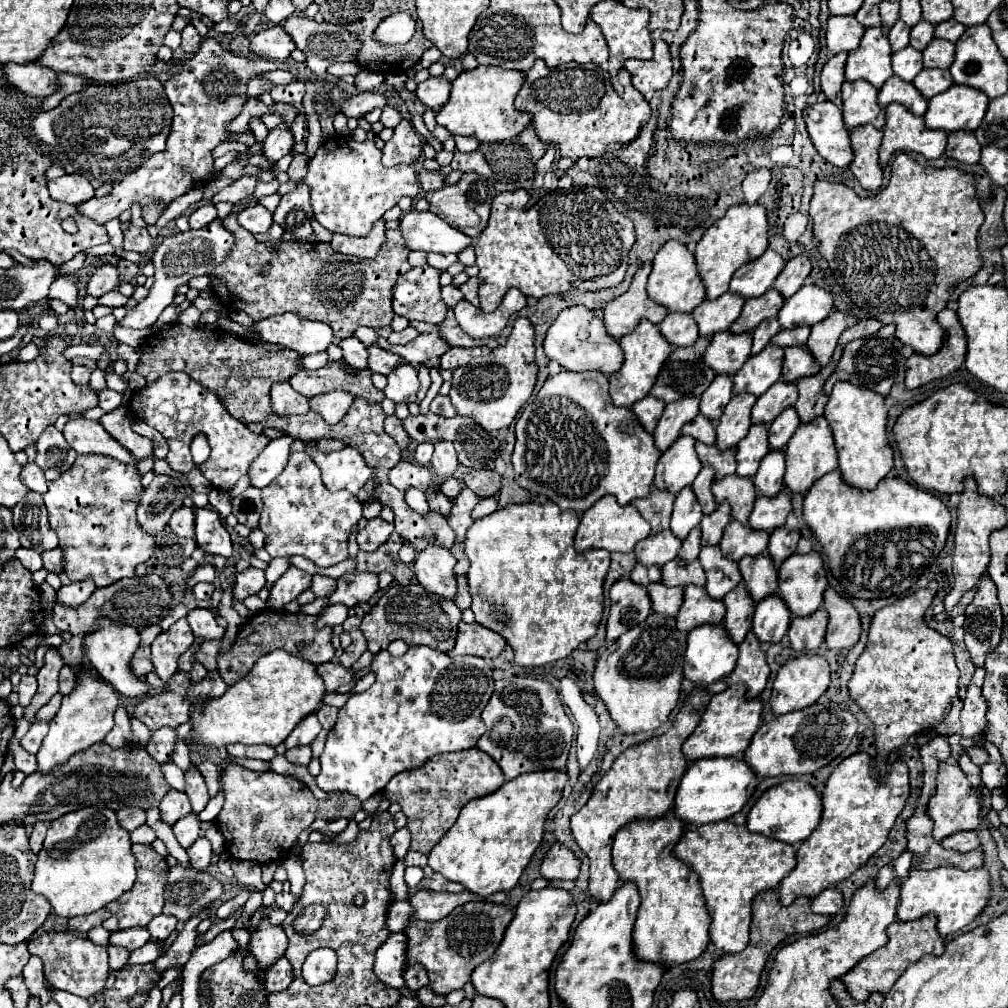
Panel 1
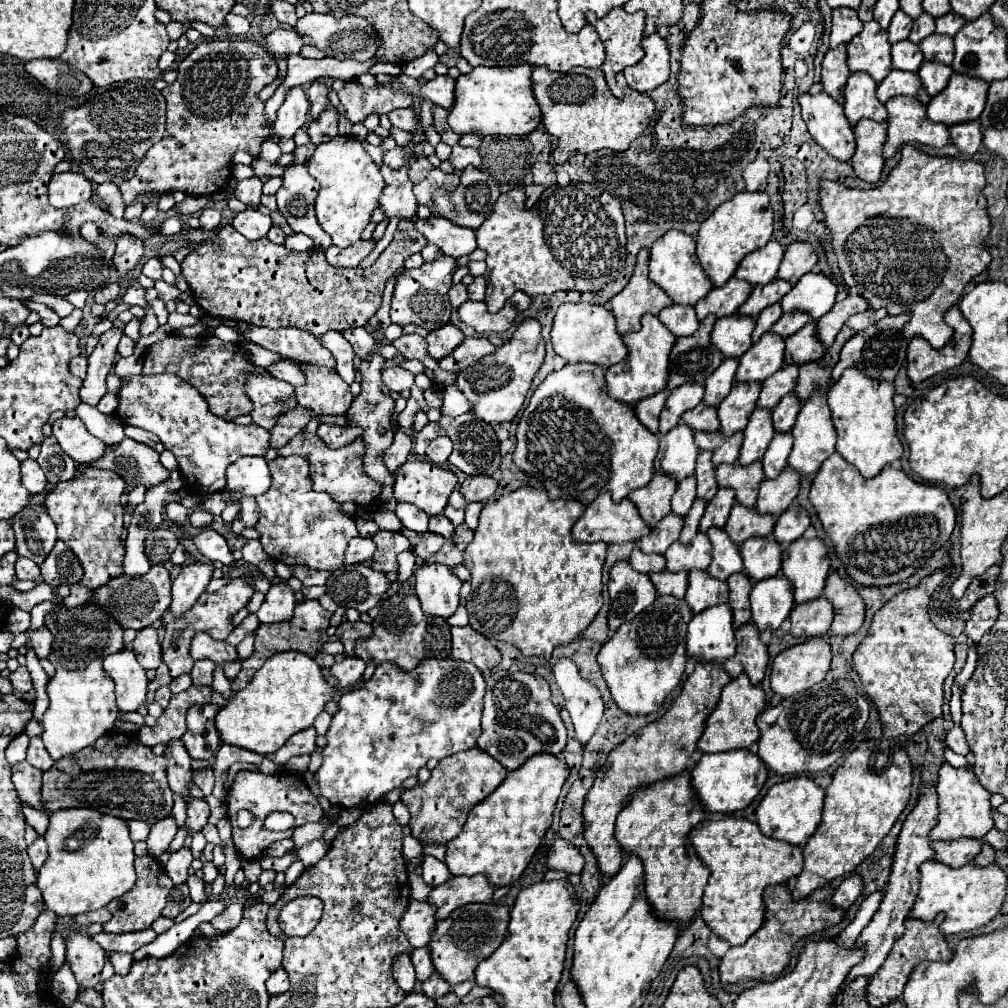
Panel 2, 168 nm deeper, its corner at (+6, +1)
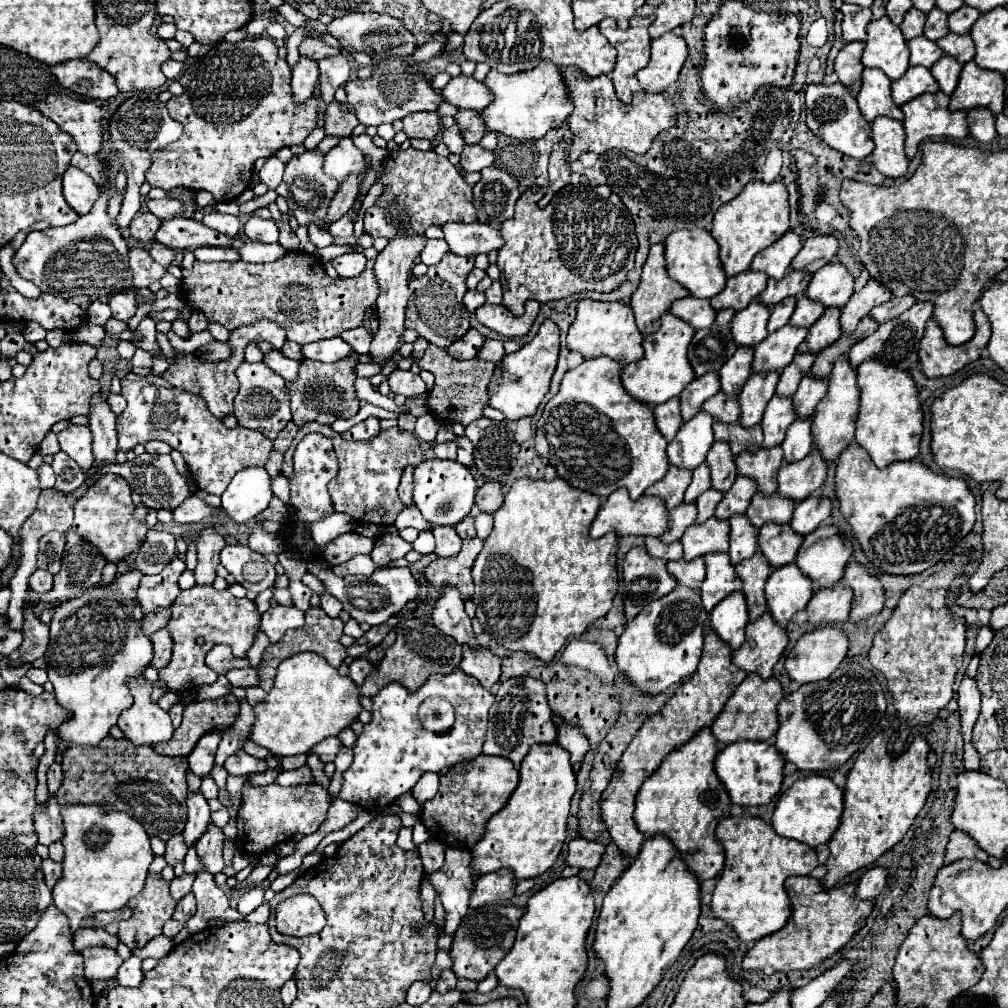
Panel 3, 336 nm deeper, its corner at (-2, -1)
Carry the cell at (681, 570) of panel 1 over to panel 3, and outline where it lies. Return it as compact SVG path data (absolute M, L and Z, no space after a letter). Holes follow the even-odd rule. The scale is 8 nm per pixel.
M711 517L705 523L695 523L683 533L681 543L685 547L683 559L689 559L689 561L713 551L727 551L729 523L727 519L717 519L717 517Z

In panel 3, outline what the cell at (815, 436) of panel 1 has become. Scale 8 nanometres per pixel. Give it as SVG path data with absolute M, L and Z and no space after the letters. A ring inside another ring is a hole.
M841 355L829 375L829 391L819 401L813 415L813 447L821 451L825 461L835 461L839 453L853 443L855 437L855 421L859 411L859 385L857 385L857 369L851 367L849 357Z

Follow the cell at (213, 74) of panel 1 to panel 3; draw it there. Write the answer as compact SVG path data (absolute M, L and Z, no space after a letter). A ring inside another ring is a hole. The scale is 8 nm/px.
M249 37L237 43L219 43L205 55L201 55L179 77L185 93L171 97L167 109L171 119L183 125L183 135L153 153L151 167L147 169L147 181L151 187L173 189L189 187L193 191L209 191L217 201L235 201L251 183L253 163L259 157L273 157L279 149L303 143L305 137L317 127L317 99L297 103L291 91L291 67L277 55L277 45L271 39Z

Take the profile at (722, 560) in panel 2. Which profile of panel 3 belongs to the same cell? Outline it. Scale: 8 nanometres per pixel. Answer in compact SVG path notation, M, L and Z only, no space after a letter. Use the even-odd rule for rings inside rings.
M733 515L729 523L731 523L729 557L731 557L731 563L737 565L739 561L753 557L753 553L757 551L757 531L749 523L747 515Z

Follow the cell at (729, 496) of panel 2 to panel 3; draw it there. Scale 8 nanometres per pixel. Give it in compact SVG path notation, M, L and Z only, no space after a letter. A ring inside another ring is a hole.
M737 475L733 487L725 493L725 497L721 499L721 503L717 505L715 517L729 519L735 513L745 513L747 507L749 507L749 503L751 503L751 497L755 493L757 493L757 483L753 479L749 479L749 477Z

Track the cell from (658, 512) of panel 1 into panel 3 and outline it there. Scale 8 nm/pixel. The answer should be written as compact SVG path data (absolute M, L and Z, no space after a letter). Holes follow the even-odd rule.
M671 465L669 471L665 473L665 477L661 481L657 481L653 487L649 487L645 493L663 497L667 503L667 509L671 511L673 507L677 507L683 501L683 493L689 487L689 483L691 483L691 471Z

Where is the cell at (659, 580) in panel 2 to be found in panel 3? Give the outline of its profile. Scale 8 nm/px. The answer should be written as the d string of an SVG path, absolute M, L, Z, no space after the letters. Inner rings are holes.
M679 559L679 561L669 561L667 569L671 575L677 577L679 585L687 585L687 587L701 587L703 579L705 579L705 561L701 559Z

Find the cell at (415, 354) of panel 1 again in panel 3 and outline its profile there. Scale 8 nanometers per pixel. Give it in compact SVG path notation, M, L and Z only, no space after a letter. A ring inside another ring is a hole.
M469 329L465 337L457 339L457 343L447 347L447 353L453 355L455 359L475 359L483 343L485 343L485 337L477 329Z

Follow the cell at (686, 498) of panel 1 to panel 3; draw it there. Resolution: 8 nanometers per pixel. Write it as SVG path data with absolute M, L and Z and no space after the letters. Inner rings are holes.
M701 463L695 471L693 471L693 481L685 491L685 503L693 503L703 491L707 491L711 487L711 477L709 477L709 467L707 463Z

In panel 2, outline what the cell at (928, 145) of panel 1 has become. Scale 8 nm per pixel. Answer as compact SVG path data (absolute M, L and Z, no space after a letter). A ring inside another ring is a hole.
M893 97L887 107L887 141L883 145L883 157L891 159L903 145L927 145L933 149L949 143L947 125L931 123L925 117L925 107L913 97Z

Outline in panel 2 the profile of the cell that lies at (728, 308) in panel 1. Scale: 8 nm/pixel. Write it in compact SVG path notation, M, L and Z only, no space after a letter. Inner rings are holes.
M735 277L729 279L723 287L711 289L711 293L707 293L707 295L695 305L697 319L703 321L707 315L715 315L717 319L735 315L737 309L739 309L739 307L745 303L745 299L749 297L751 289L753 289L751 285L745 285L745 281L737 281Z

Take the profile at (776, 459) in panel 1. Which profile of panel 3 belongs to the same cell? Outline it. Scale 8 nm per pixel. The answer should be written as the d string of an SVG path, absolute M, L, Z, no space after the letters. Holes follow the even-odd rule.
M811 417L807 419L795 419L785 435L785 441L781 443L785 451L785 461L793 463L803 459L813 449L813 433L811 433Z

